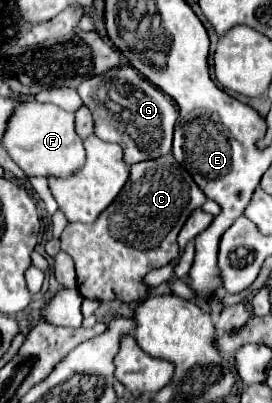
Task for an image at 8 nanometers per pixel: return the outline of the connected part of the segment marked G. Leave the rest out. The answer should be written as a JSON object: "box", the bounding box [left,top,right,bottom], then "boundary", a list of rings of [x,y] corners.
{"box":[76,63,180,165],"boundary":[[[122,63],[118,69],[86,79],[76,87],[76,91],[94,117],[94,135],[102,141],[118,143],[128,165],[170,153],[174,125],[180,115],[178,107],[132,65]]]}

